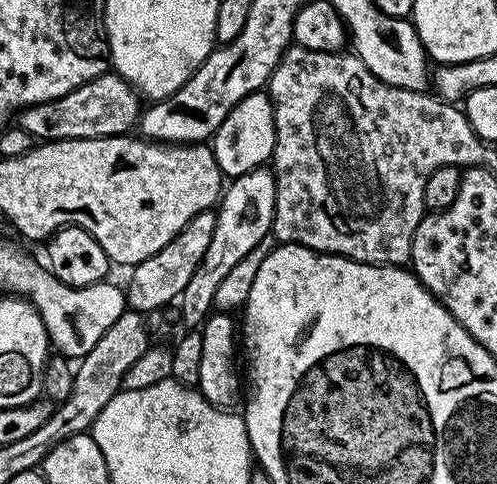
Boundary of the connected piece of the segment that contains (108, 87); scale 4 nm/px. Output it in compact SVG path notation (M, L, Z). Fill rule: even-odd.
M114 71L87 81L57 100L27 106L17 115L18 128L29 131L39 141L68 141L75 138L124 136L132 132L142 114L141 97L123 77Z

